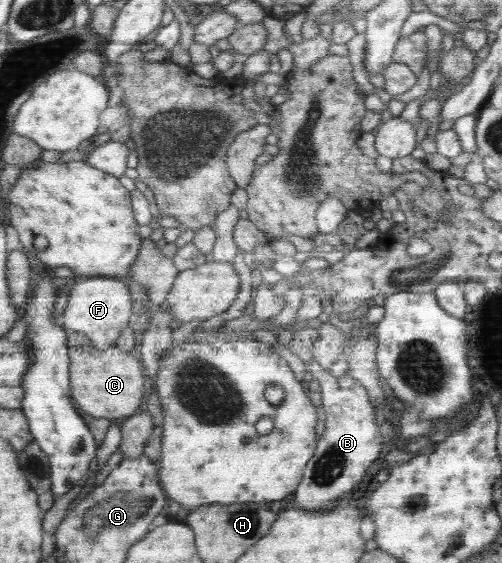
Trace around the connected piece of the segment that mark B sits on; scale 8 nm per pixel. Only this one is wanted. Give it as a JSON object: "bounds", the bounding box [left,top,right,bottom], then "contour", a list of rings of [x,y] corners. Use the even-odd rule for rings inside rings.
{"bounds":[289,359,382,511],"contour":[[[314,359],[308,363],[307,369],[312,372],[313,381],[316,381],[322,388],[322,409],[325,412],[325,430],[317,447],[317,453],[314,453],[313,460],[309,461],[308,467],[305,468],[305,476],[302,478],[296,493],[292,494],[289,502],[293,507],[307,509],[308,511],[324,511],[328,509],[328,505],[332,505],[334,501],[340,499],[340,495],[350,493],[360,479],[364,477],[366,469],[372,465],[372,461],[378,457],[380,449],[382,449],[382,436],[380,429],[374,421],[375,409],[369,400],[369,394],[362,385],[358,385],[358,381],[350,377],[346,372],[341,377],[332,377],[328,370],[322,369],[317,365]]]}

